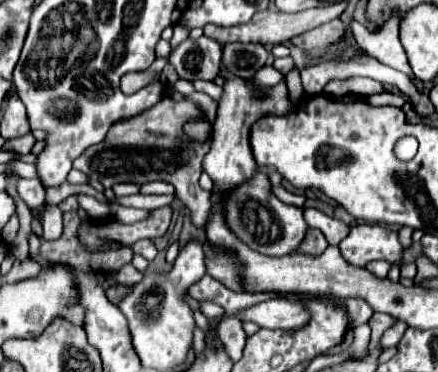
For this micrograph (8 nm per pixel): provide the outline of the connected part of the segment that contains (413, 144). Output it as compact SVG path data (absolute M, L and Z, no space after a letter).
M406 135L406 137L400 137L394 145L394 155L400 159L400 161L408 161L416 155L416 149L418 149L418 141L416 137L412 135Z

